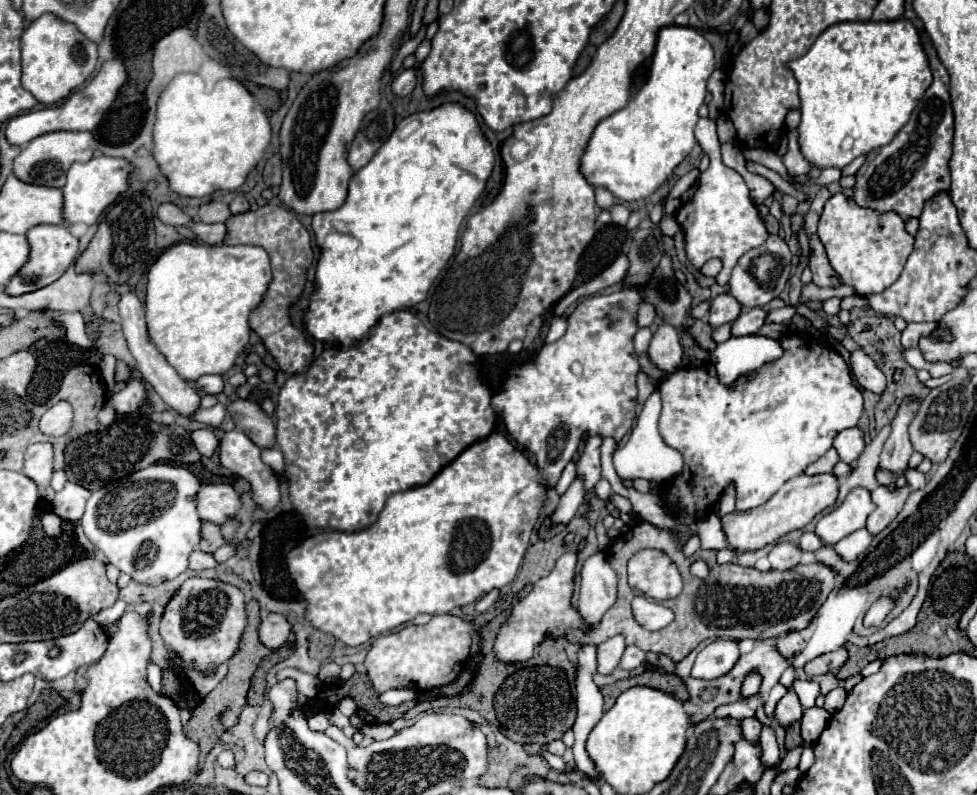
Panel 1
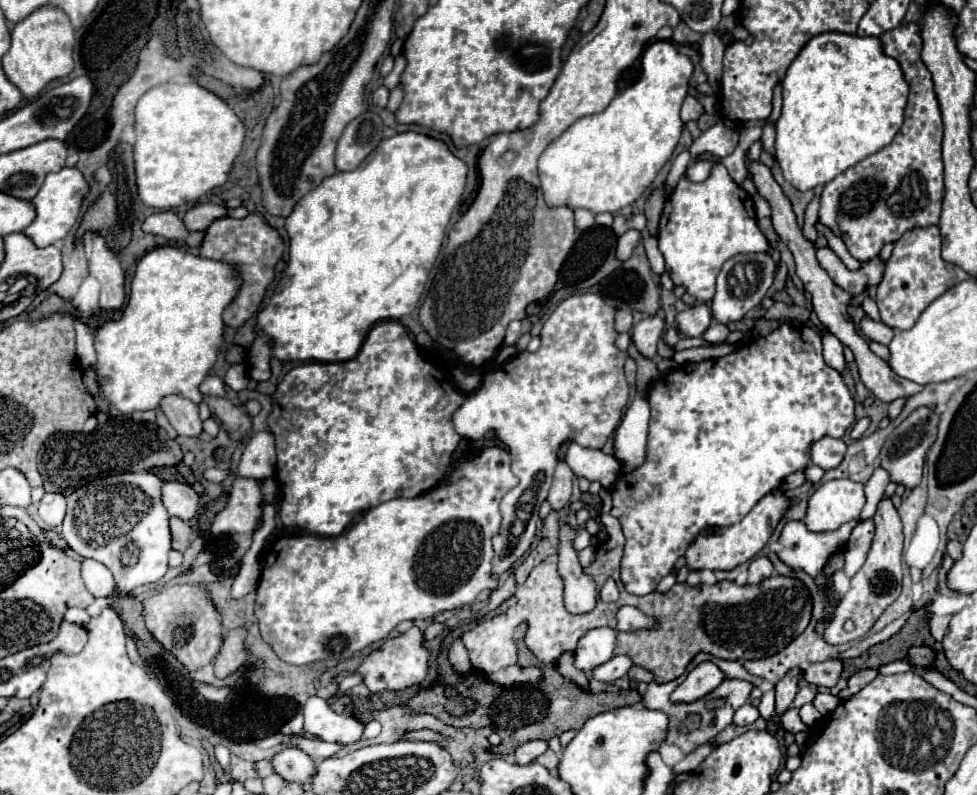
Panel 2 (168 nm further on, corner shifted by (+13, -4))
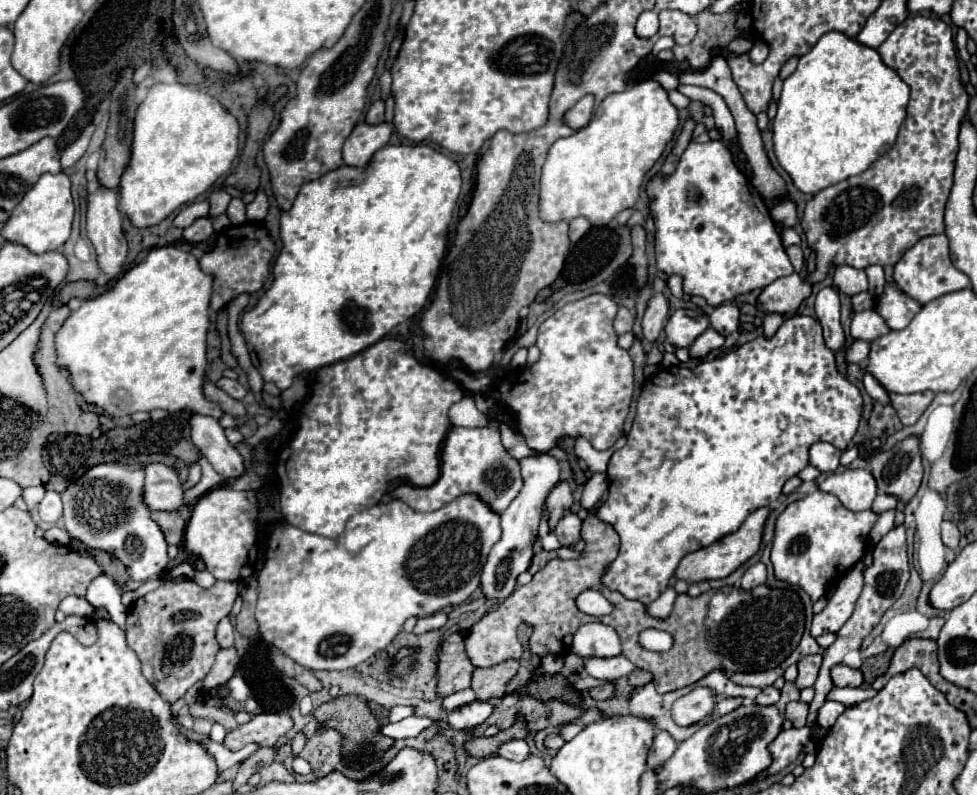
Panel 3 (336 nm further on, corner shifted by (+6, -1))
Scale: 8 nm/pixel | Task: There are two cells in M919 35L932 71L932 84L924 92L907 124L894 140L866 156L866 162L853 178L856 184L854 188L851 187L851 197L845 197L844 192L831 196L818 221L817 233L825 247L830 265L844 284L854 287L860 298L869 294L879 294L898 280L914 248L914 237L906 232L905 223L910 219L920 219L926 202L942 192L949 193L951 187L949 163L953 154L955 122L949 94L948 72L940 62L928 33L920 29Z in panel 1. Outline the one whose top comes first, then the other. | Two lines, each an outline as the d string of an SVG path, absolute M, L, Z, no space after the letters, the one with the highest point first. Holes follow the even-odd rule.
M920 29L919 35L932 71L933 82L894 140L866 156L866 162L853 178L856 184L854 188L851 187L851 199L859 207L881 215L892 212L904 223L910 219L920 219L926 202L942 192L949 193L951 187L949 163L953 154L955 122L949 94L948 72L940 62L928 33Z
M845 193L827 200L817 227L818 236L825 247L830 265L844 284L854 287L860 298L879 294L900 277L904 265L914 248L914 237L906 232L905 223L892 212L881 215L861 208Z

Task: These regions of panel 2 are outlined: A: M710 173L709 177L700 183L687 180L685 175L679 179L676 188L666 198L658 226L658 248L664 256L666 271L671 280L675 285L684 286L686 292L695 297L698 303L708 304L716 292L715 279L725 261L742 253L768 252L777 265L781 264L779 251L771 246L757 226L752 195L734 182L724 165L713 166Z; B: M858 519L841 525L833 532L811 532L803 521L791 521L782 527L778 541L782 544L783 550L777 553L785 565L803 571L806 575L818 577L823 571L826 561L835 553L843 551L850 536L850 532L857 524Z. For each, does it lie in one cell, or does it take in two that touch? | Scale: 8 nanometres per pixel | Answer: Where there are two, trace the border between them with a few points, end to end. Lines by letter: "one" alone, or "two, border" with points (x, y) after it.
A: one
B: one

